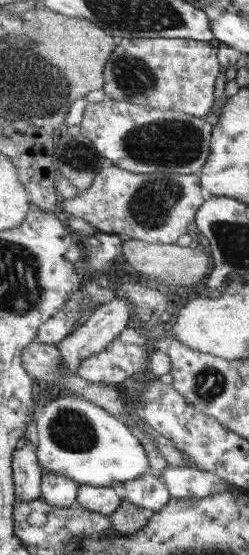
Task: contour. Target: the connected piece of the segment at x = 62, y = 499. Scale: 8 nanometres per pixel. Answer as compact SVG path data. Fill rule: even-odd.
M45 470L42 476L42 499L57 508L69 508L78 504L80 485L78 482Z

